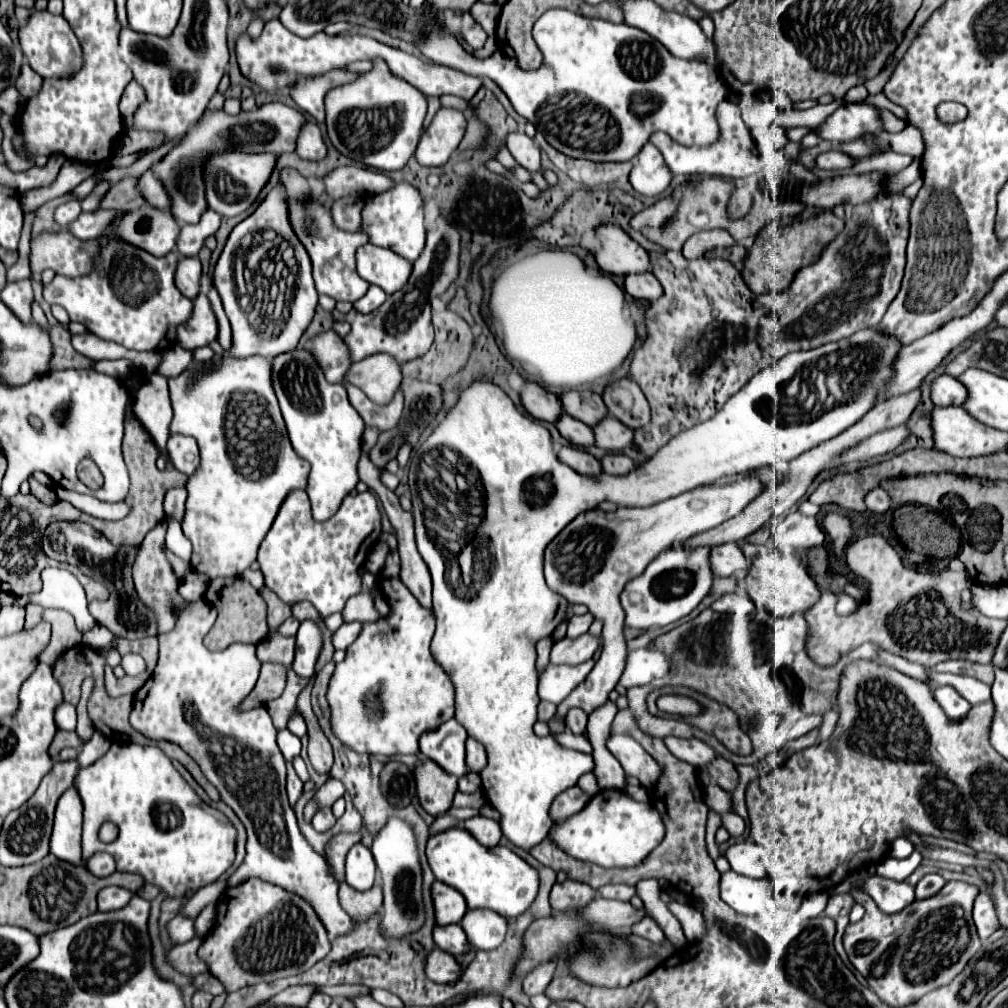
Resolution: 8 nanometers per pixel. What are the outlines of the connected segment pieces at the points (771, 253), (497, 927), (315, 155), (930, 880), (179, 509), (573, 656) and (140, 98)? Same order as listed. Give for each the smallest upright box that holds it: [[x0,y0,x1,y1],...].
[[743,210,843,294],[459,908,507,950],[295,122,327,160],[915,874,945,900],[163,488,187,522],[549,634,599,666],[121,82,145,116]]

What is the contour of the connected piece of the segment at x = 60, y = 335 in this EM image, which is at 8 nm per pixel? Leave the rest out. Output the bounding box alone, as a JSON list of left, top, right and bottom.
[53,324,95,370]

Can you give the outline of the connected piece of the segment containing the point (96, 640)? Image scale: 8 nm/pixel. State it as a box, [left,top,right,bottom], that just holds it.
[83,624,115,650]

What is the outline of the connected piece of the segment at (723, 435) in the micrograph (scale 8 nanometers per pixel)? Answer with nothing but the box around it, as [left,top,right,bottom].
[409,330,899,850]

